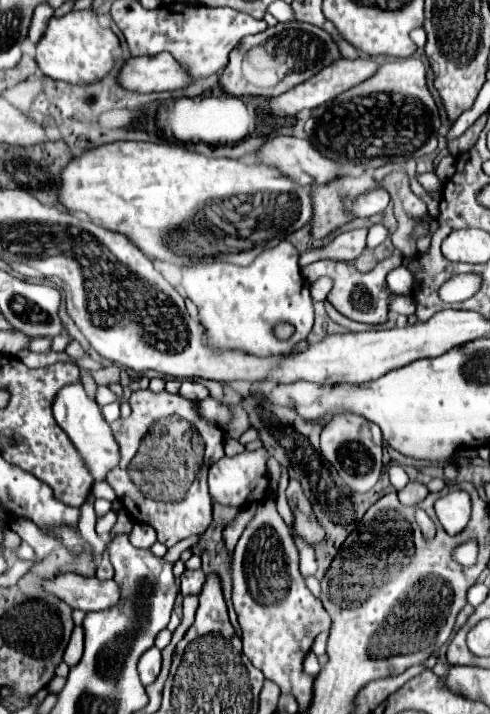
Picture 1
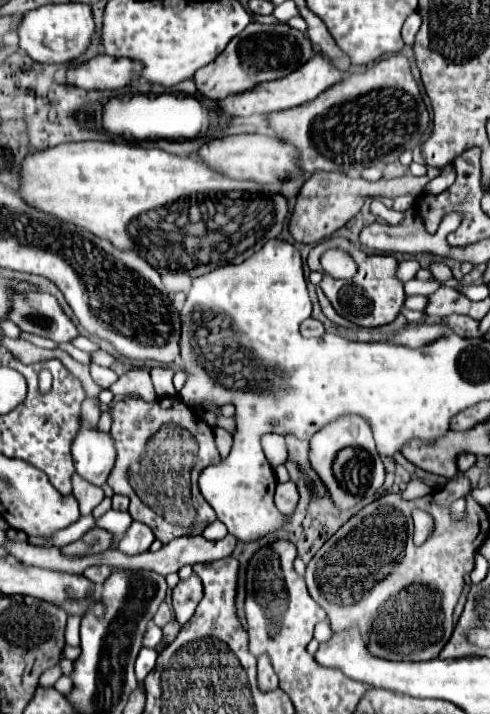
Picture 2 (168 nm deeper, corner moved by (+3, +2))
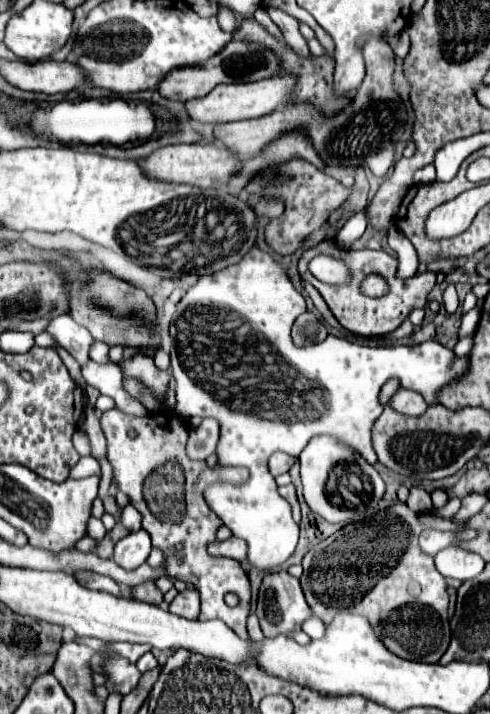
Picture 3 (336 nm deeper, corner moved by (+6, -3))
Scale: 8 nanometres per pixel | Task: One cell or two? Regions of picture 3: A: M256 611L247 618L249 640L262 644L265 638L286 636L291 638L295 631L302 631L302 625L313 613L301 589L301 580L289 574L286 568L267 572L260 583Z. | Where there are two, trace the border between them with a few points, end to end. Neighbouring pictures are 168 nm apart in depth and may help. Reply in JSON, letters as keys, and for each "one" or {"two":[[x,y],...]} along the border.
{"A":{"two":[[255,612],[254,615],[257,618],[264,638]]}}

